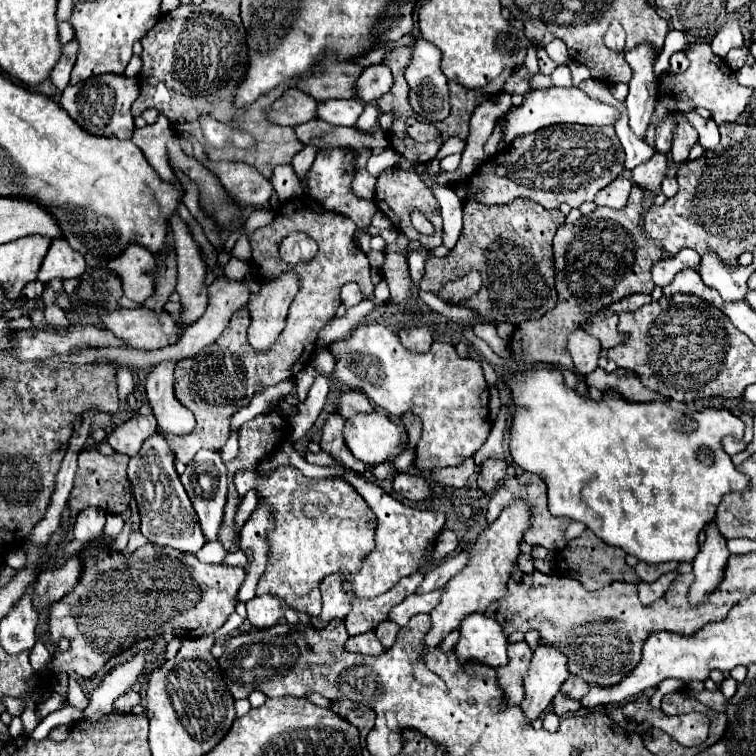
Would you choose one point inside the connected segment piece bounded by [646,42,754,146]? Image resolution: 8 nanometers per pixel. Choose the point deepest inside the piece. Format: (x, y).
(708, 83)

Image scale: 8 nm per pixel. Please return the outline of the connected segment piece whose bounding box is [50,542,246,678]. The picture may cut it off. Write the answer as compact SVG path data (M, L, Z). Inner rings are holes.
M148 542L146 546L142 546L142 548L138 548L138 550L136 550L134 554L130 554L128 558L124 558L124 556L118 554L118 552L112 552L110 546L106 546L106 550L100 552L98 556L86 558L86 562L84 562L84 572L82 572L82 576L80 576L80 580L78 580L78 586L76 586L72 592L68 592L64 598L60 598L58 602L54 602L52 608L50 608L50 636L52 636L52 642L58 642L60 638L70 638L70 642L72 642L70 650L68 650L68 652L62 652L62 656L56 660L58 672L70 672L70 670L72 670L72 672L76 672L76 674L80 674L80 676L84 676L84 678L92 678L94 674L98 674L98 672L102 670L102 666L104 666L114 654L120 654L122 650L126 650L128 646L132 646L132 642L136 642L136 640L140 640L140 638L148 638L148 636L158 636L158 634L162 634L162 632L168 632L168 634L176 636L176 638L182 638L182 640L214 634L214 632L228 620L228 616L234 612L238 588L242 586L244 578L246 578L244 568L232 568L232 566L224 566L224 564L202 564L202 562L196 560L194 554L186 554L186 552L180 552L180 550L174 550L174 548L154 546L154 544L150 544L150 542Z

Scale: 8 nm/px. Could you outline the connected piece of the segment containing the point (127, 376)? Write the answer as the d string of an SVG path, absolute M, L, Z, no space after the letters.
M121 367L117 370L116 382L118 394L120 394L120 410L118 410L118 414L122 414L126 410L128 394L134 392L134 380L132 380L132 374L127 367Z

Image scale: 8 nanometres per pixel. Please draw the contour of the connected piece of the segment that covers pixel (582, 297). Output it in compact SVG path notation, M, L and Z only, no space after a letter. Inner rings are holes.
M632 186L628 204L624 210L612 210L612 208L596 208L588 216L580 216L574 224L564 224L558 228L554 236L554 262L556 262L556 290L558 290L558 304L554 310L546 312L540 320L528 320L516 326L512 338L510 338L510 350L516 364L534 364L534 362L550 362L560 368L574 370L572 358L566 350L566 338L580 328L594 312L630 296L636 292L650 294L654 288L652 280L652 266L662 258L662 248L658 248L656 242L648 242L642 246L642 198L644 198L642 186Z

